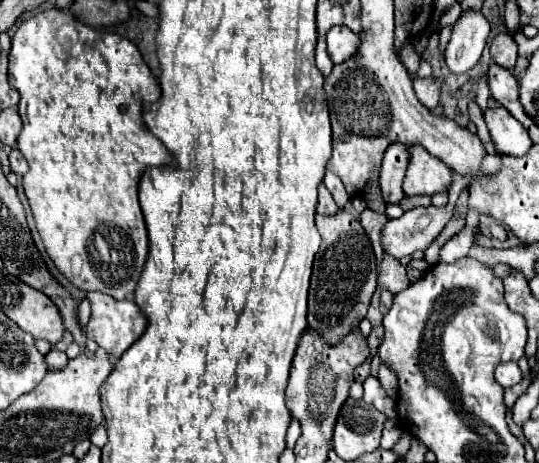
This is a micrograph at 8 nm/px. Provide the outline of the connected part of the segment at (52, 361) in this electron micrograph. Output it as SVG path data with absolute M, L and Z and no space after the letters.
M50 350L50 352L46 354L46 366L48 366L48 370L50 370L50 372L62 370L62 368L66 366L66 362L68 362L68 358L66 358L66 354L64 354L64 352Z

